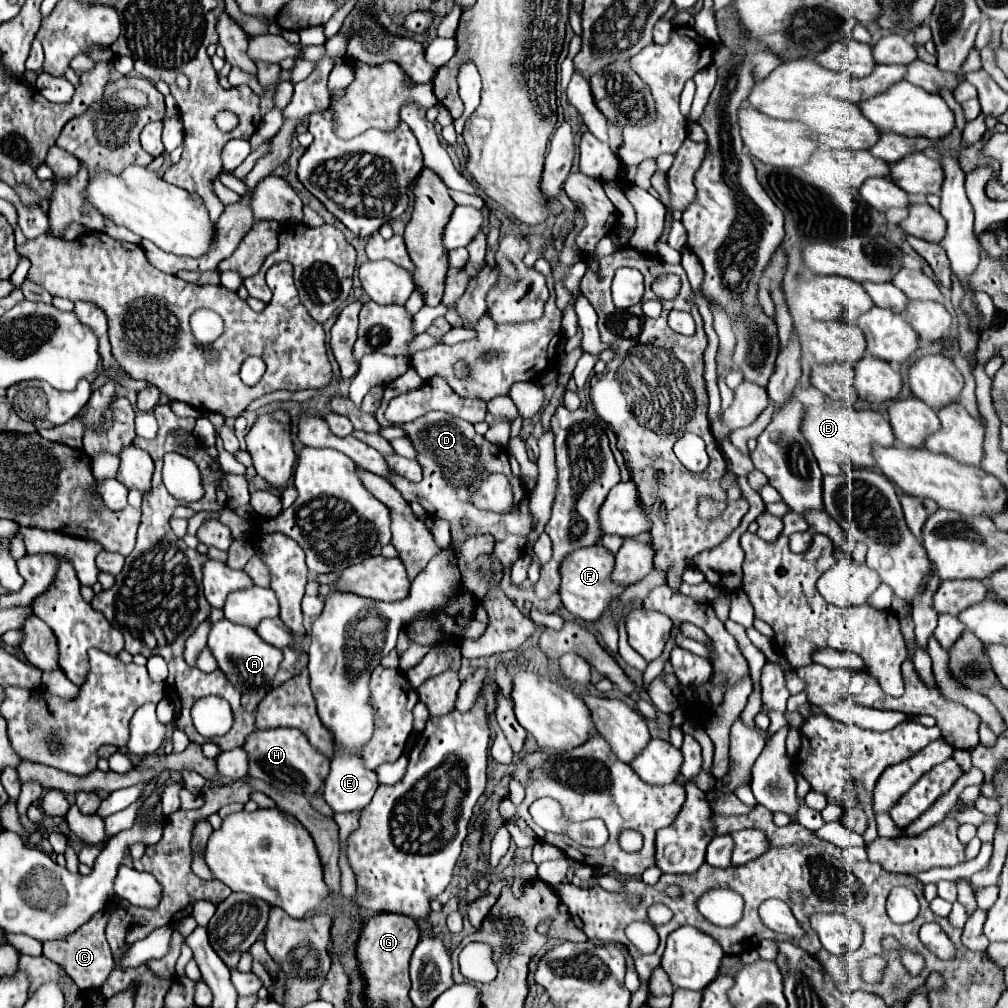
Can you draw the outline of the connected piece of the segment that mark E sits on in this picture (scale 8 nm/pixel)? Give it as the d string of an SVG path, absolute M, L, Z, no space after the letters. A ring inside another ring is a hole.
M440 553L436 559L432 559L432 563L428 563L426 571L422 571L412 581L410 595L406 597L406 607L404 607L404 601L380 603L380 601L372 601L372 599L360 599L358 595L348 595L348 593L336 593L334 591L334 593L328 595L322 615L312 623L310 647L308 647L308 655L310 655L310 661L308 661L310 687L312 687L312 695L316 699L320 721L332 733L332 739L334 739L334 745L336 745L336 753L334 753L334 757L330 761L330 773L328 773L328 777L324 781L324 801L336 813L362 811L372 801L372 797L374 797L374 793L376 793L376 789L380 785L376 771L370 771L364 765L362 755L356 753L374 735L374 709L370 705L370 675L372 675L372 669L378 667L382 657L386 657L396 647L396 637L398 637L398 631L404 627L404 623L410 623L418 613L436 611L436 607L440 607L446 601L446 597L452 591L456 591L456 585L458 585L456 559L454 559L454 563L450 563L448 555Z

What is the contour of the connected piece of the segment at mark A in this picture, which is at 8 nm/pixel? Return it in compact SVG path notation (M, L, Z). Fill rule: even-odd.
M220 619L210 625L208 649L212 651L214 659L218 661L218 667L224 671L230 683L242 693L250 693L250 703L246 711L254 711L256 703L272 689L272 679L282 661L282 651L260 641L254 629L248 629L244 625L234 625L228 619Z

